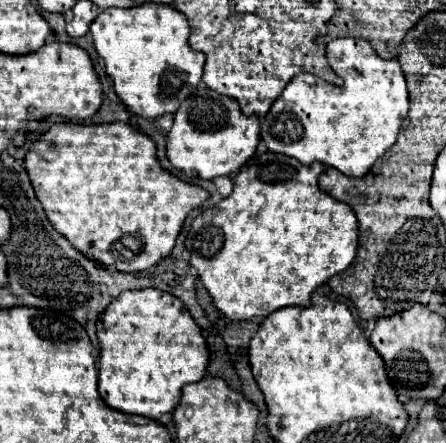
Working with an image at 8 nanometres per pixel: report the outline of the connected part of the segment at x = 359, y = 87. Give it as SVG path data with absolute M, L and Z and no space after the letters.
M336 38L330 40L328 58L332 70L344 80L342 86L334 86L328 82L316 82L312 74L298 74L294 76L278 100L272 104L270 112L260 118L260 136L272 152L292 156L302 164L322 162L324 166L332 166L346 176L364 176L372 164L388 152L400 132L402 122L410 110L408 98L408 84L398 60L384 60L372 52L372 44L360 38Z

